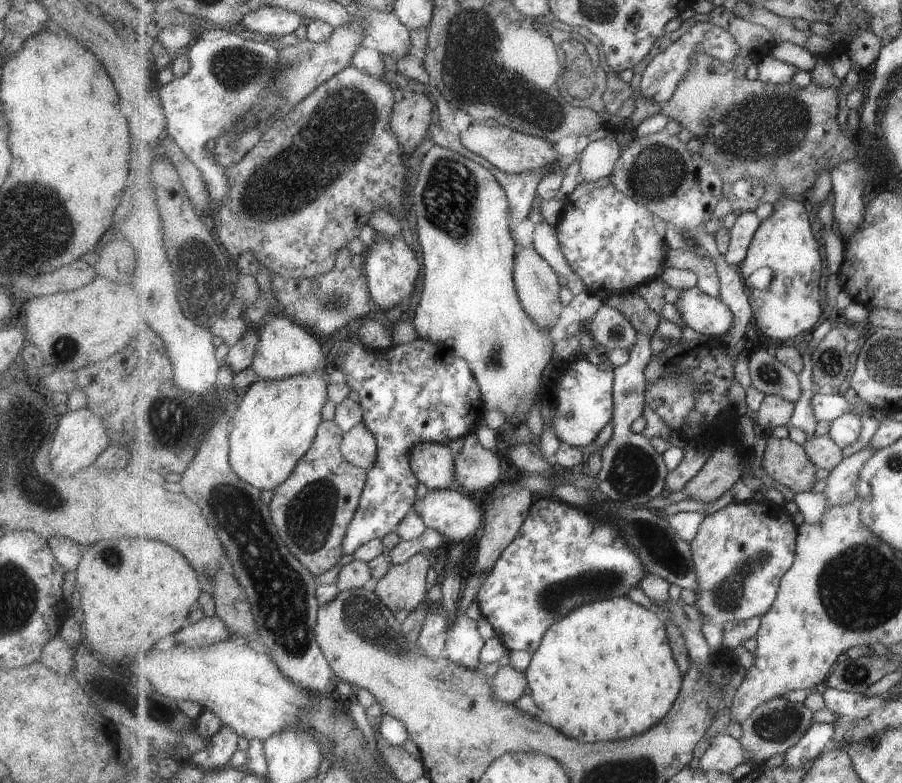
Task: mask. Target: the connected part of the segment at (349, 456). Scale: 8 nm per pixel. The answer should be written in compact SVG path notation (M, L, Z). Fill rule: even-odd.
M363 422L344 434L341 450L345 460L369 471L375 466L378 459L378 440L367 424Z

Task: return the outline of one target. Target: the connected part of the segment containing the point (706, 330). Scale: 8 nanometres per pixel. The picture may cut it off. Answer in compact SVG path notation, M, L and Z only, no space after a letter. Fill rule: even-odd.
M698 287L680 292L675 306L685 326L710 338L725 334L733 326L733 311L723 299L709 296Z

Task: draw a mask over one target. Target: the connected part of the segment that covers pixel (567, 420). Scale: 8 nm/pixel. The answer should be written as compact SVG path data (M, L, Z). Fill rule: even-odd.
M585 356L568 365L556 385L557 411L551 423L564 446L584 448L613 420L615 366L605 358L598 365L591 364Z

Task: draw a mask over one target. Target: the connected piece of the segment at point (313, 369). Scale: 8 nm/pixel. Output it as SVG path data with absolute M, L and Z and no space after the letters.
M277 312L267 317L259 328L260 341L254 354L252 367L256 369L261 379L287 379L303 373L317 373L325 368L332 368L331 363L327 362L327 356L319 340L313 336L316 333L295 322L289 316Z

